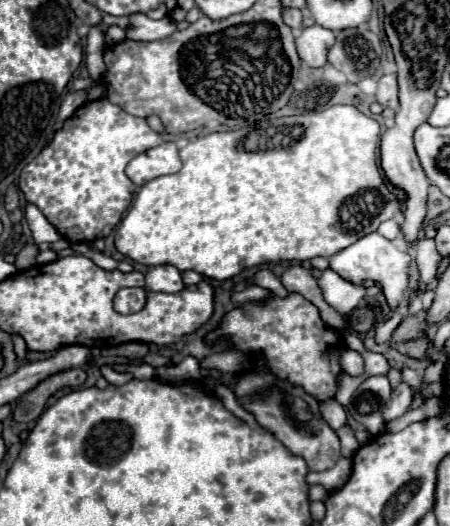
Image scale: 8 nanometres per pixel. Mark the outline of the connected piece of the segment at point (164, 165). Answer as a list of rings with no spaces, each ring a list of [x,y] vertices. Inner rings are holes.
[[[160,143],[158,147],[152,147],[140,155],[136,155],[128,167],[126,175],[132,179],[132,183],[142,185],[156,177],[170,175],[182,169],[182,161],[178,157],[178,145],[176,143]]]

